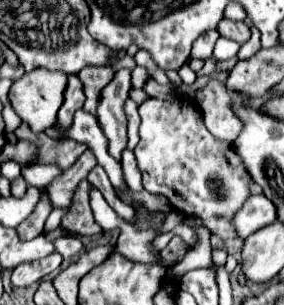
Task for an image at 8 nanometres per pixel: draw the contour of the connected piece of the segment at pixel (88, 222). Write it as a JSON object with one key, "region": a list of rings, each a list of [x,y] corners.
{"region":[[[88,180],[80,182],[80,186],[74,192],[72,204],[68,206],[66,216],[60,222],[60,230],[64,234],[72,234],[72,236],[92,236],[102,232],[102,228],[94,222],[90,204],[88,204]]]}

